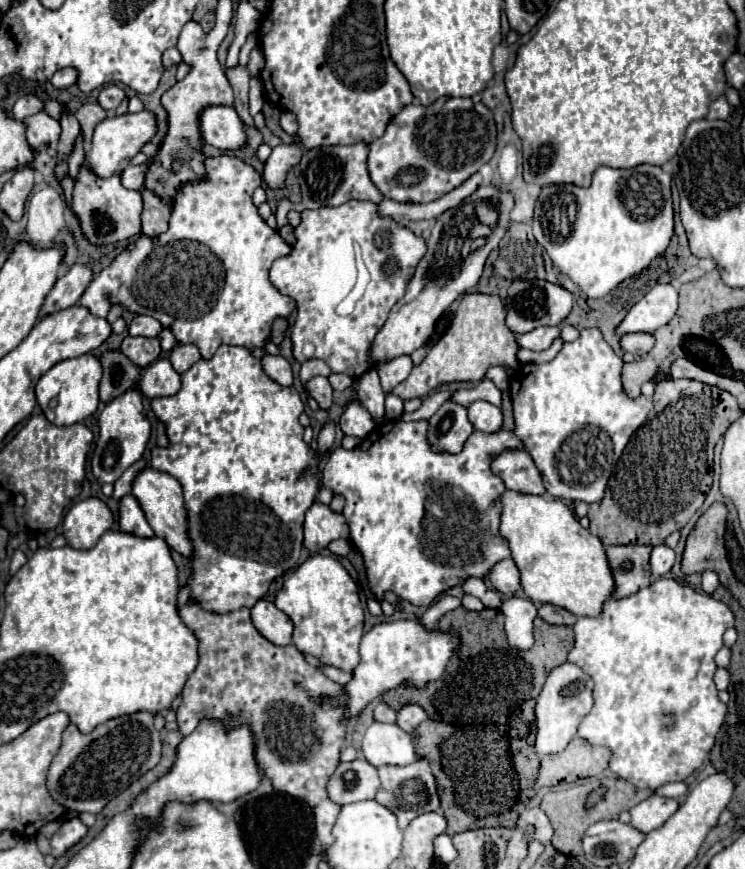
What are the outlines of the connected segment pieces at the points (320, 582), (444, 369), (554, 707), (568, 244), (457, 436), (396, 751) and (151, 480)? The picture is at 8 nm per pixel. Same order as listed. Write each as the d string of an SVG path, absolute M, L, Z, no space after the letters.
M310 556L284 580L274 604L292 620L292 642L300 652L344 672L356 668L356 662L360 662L358 644L364 634L364 608L354 580L334 556Z
M464 294L458 310L454 313L450 330L430 348L422 364L414 366L410 376L400 382L392 392L402 400L422 398L430 394L440 384L450 382L480 382L490 366L510 366L516 368L516 338L504 324L504 304L498 296L488 294Z
M566 662L558 668L554 668L546 684L536 698L536 708L534 708L534 726L536 726L536 742L534 750L538 756L546 754L556 754L568 746L568 742L576 736L576 728L580 720L590 712L592 708L592 680L586 676L578 666Z
M642 164L630 170L614 170L608 166L600 166L594 172L594 182L590 188L580 188L574 184L544 186L536 202L532 228L538 244L546 250L546 254L562 274L576 282L590 298L604 298L622 280L648 268L650 262L668 248L670 238L674 236L670 174L666 174L660 166L650 164Z
M444 402L428 424L428 444L432 450L446 454L458 454L474 430L466 408L454 402Z
M374 722L368 726L362 740L364 758L372 766L408 766L416 760L412 736L400 730L396 724Z
M142 468L134 482L132 482L132 496L138 500L140 508L144 510L144 516L148 524L152 526L154 534L158 538L164 538L170 548L180 552L182 556L192 558L192 544L188 540L188 526L186 526L186 510L184 510L184 498L182 498L182 486L176 478L172 478L166 472L154 470L154 468Z

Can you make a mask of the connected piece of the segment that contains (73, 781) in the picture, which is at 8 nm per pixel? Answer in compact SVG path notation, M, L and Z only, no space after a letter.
M136 712L108 720L96 726L90 734L80 734L78 728L70 724L62 734L62 746L48 770L48 792L60 806L98 814L114 796L152 770L160 760L160 752L162 742L154 728L154 714L150 712Z

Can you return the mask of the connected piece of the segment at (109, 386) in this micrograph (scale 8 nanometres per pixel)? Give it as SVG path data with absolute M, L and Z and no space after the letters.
M104 352L102 358L104 376L100 380L100 400L110 402L112 398L118 398L124 394L132 384L140 378L140 368L130 362L122 352Z

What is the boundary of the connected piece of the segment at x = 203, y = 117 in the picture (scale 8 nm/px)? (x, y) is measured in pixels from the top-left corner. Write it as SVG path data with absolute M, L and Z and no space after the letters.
M206 106L200 112L200 132L204 142L220 150L238 150L246 144L244 124L232 106Z

